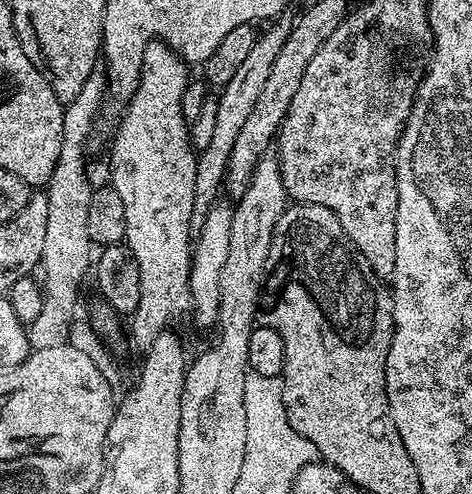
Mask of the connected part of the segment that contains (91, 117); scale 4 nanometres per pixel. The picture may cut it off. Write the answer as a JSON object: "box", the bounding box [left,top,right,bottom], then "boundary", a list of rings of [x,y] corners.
{"box":[27,72,107,351],"boundary":[[[94,72],[90,75],[89,79],[85,84],[83,84],[83,90],[79,92],[79,96],[74,102],[68,103],[65,119],[63,120],[63,144],[61,145],[61,155],[59,156],[59,160],[55,164],[55,172],[51,176],[51,180],[49,181],[49,185],[47,187],[47,236],[43,240],[43,256],[41,257],[39,263],[40,273],[45,273],[45,278],[43,277],[43,289],[45,292],[45,299],[43,300],[43,312],[39,312],[38,318],[35,319],[34,322],[28,323],[27,329],[29,332],[29,348],[30,351],[34,350],[42,350],[43,348],[59,348],[60,346],[68,346],[70,345],[71,338],[69,338],[69,333],[73,330],[73,313],[77,310],[77,289],[81,286],[81,281],[85,278],[85,273],[90,273],[91,270],[91,255],[95,250],[95,243],[92,238],[89,236],[89,229],[87,228],[87,208],[91,204],[91,196],[93,195],[93,190],[91,189],[91,185],[89,186],[89,178],[85,175],[85,141],[89,138],[89,133],[93,130],[93,125],[97,122],[97,113],[101,110],[101,101],[106,101],[107,98],[107,79],[104,73]]]}

